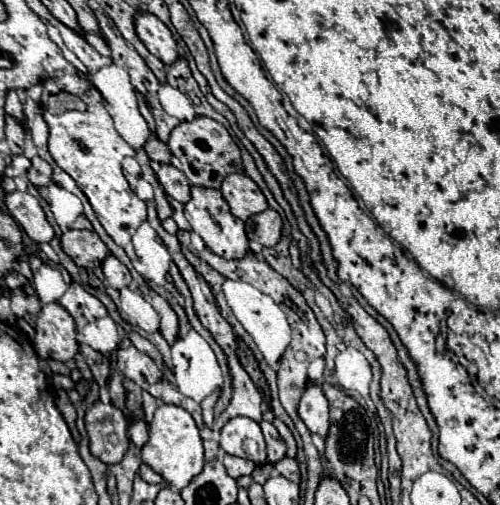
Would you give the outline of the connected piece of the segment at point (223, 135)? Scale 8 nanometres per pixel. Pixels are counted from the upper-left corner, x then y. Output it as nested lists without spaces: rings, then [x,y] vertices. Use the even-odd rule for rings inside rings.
[[[196,117],[192,121],[182,121],[178,127],[172,129],[168,147],[172,155],[178,159],[178,169],[190,179],[192,185],[218,189],[228,175],[244,171],[238,145],[226,131],[226,127],[210,117]]]

